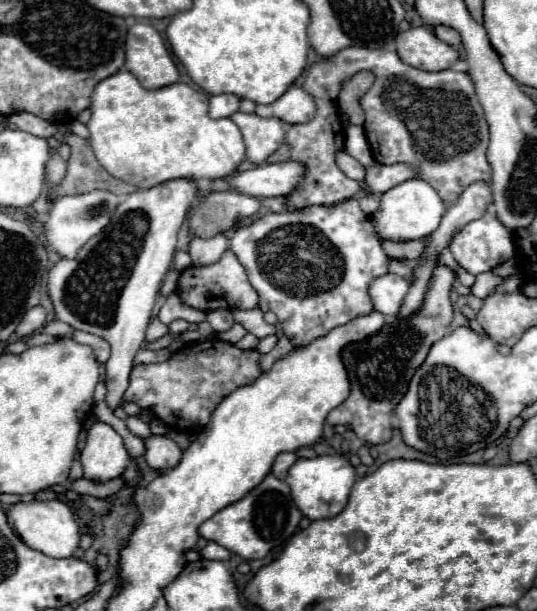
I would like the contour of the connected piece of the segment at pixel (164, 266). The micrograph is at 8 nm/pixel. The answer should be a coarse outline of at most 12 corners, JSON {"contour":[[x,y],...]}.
{"contour":[[198,181],[136,191],[48,273],[122,405]]}

